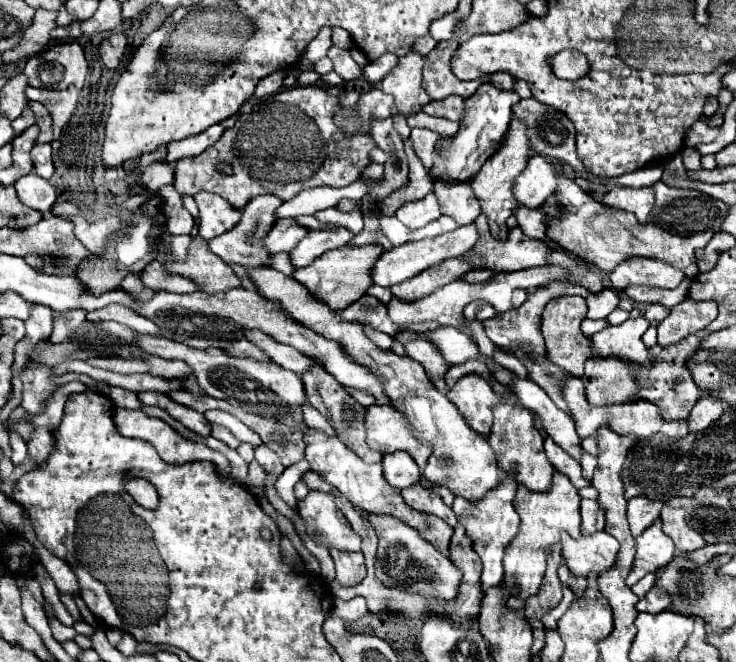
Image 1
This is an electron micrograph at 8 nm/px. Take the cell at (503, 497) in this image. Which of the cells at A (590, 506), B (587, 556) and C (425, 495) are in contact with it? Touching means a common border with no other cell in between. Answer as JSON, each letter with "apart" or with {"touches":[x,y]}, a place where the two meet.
{"A":"apart","B":"apart","C":{"touches":[454,513]}}

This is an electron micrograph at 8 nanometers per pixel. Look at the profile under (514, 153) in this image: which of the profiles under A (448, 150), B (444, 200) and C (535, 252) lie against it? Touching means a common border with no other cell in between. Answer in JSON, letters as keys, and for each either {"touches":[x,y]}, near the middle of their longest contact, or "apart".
{"A":{"touches":[495,152]},"B":{"touches":[476,196]},"C":{"touches":[489,228]}}

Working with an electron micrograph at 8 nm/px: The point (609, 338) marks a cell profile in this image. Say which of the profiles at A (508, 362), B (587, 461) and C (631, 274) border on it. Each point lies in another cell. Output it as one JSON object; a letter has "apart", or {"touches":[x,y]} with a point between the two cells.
{"A":"apart","B":"apart","C":"apart"}

